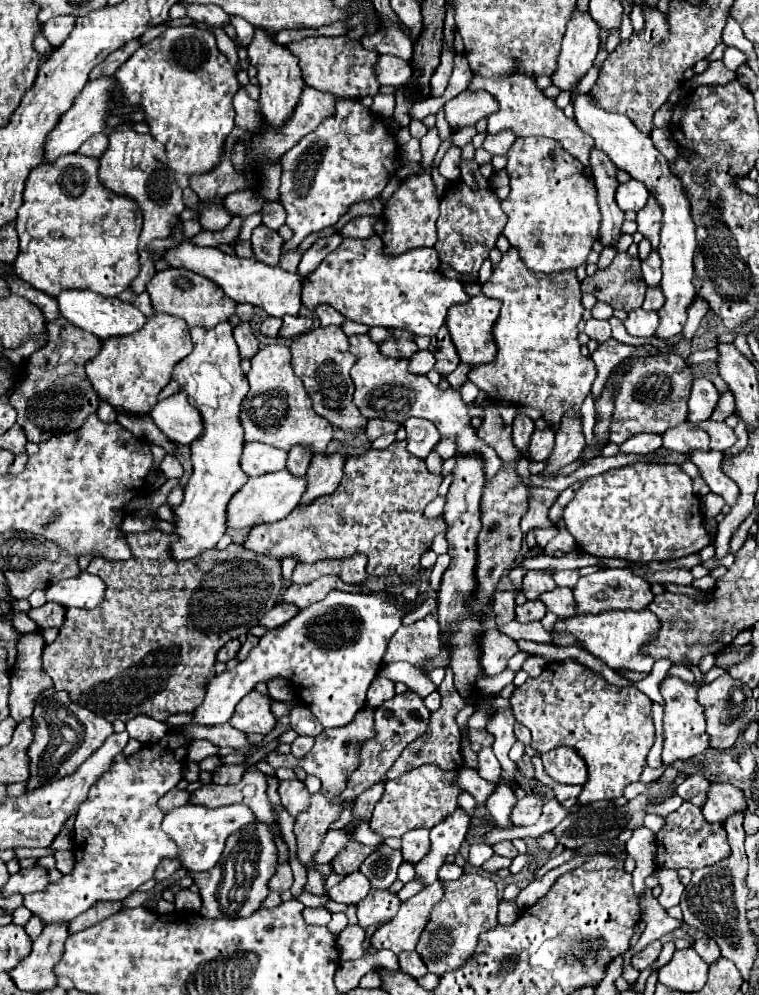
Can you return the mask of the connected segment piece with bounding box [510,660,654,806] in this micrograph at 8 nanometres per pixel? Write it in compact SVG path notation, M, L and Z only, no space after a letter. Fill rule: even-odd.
M574 660L552 662L538 678L528 678L510 696L514 716L532 732L532 748L538 752L554 750L556 746L574 748L588 766L588 782L578 796L578 806L586 806L598 800L616 800L624 794L624 788L640 780L646 768L646 754L654 744L654 724L650 718L652 700L634 686L616 688L610 686L600 674L590 672Z

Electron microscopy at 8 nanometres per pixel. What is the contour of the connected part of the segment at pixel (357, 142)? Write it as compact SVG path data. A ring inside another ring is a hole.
M338 98L336 116L326 118L280 158L280 204L288 216L286 226L294 232L294 238L284 244L282 252L297 248L308 234L334 226L354 202L376 198L396 174L398 158L400 148L384 120L376 118L358 100Z

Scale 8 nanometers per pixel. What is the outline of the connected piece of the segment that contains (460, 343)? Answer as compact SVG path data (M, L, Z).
M474 296L474 298L470 298L468 304L450 308L446 326L450 330L450 336L452 336L452 342L458 350L458 356L464 364L478 366L478 364L486 364L486 362L494 360L496 344L494 344L494 336L492 336L492 326L498 318L500 304L502 304L500 300L492 300L488 296Z

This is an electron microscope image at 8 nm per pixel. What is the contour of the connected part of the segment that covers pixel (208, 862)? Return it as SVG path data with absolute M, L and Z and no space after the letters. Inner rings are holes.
M184 804L166 814L166 818L162 822L162 830L168 836L172 836L172 840L178 844L180 862L186 870L206 872L218 862L218 858L224 850L226 838L250 822L254 822L254 812L246 806L206 808L206 806L196 806L196 804Z

